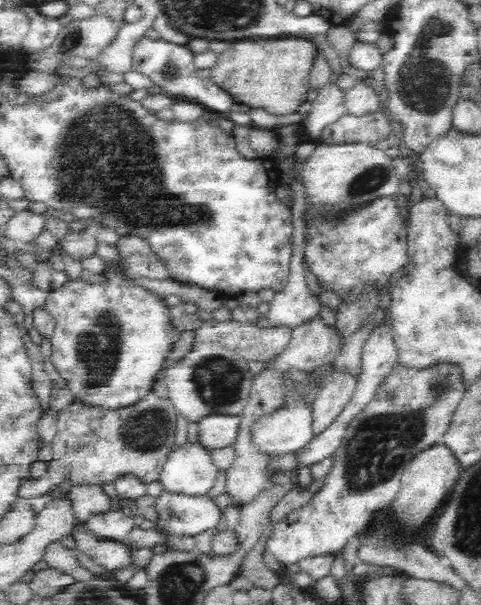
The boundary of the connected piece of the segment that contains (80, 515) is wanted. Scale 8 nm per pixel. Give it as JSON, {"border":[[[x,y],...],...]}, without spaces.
{"border":[[[79,485],[69,490],[66,499],[77,522],[84,524],[90,517],[113,510],[115,500],[101,486]]]}

